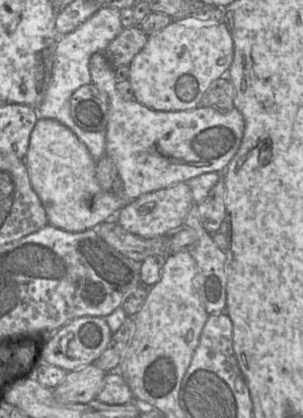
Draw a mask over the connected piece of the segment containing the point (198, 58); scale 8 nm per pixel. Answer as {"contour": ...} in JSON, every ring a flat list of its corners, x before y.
{"contour":[[172,20,162,30,149,35,147,43,129,65,128,81,133,88,135,100,150,109,157,111,190,110,200,106,201,99,214,80,227,74,233,57,233,39,225,23,193,28]]}

